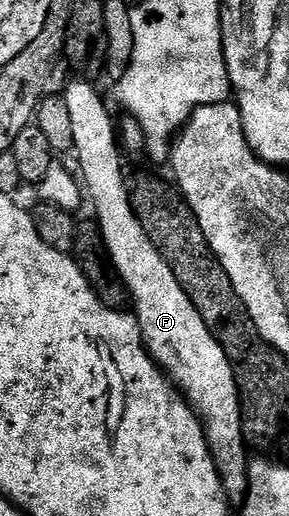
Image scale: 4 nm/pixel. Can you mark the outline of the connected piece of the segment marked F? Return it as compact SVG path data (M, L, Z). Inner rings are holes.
M73 78L73 81L63 89L63 95L67 102L67 111L71 114L71 127L75 134L73 147L75 157L77 156L76 171L87 193L88 203L89 200L93 203L92 215L96 219L98 228L101 229L101 237L105 243L105 250L109 254L109 262L129 292L131 308L137 317L137 325L141 328L141 340L149 351L149 357L169 377L170 384L188 400L190 408L205 425L209 453L213 455L213 461L217 464L217 472L221 475L226 493L230 497L244 497L249 490L251 460L250 457L245 457L247 441L245 429L241 423L241 392L237 388L238 373L235 371L235 365L230 360L225 345L213 337L207 322L203 322L199 310L195 310L191 298L187 298L168 262L147 238L143 226L133 213L133 206L129 201L130 185L127 183L127 176L125 180L124 174L121 173L123 152L119 147L119 132L115 127L115 120L109 117L109 108L105 105L104 98L89 84L92 83L88 79Z

